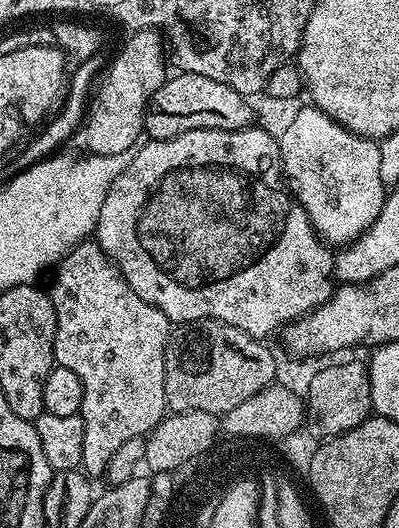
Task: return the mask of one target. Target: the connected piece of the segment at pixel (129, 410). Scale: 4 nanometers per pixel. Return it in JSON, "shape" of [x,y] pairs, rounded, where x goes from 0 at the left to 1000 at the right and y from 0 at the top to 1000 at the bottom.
{"shape":[[[216,455],[193,466],[180,466],[163,479],[160,489],[143,498],[138,517],[143,521],[133,527],[133,544],[120,544],[118,549],[123,566],[128,566],[138,583],[138,606],[143,608],[143,627],[133,638],[133,684],[140,691],[158,697],[178,697],[188,705],[188,712],[198,712],[198,720],[208,727],[208,765],[203,767],[201,780],[203,794],[208,795],[208,864],[203,866],[201,888],[226,907],[243,909],[243,903],[251,907],[261,900],[278,864],[288,864],[291,852],[306,841],[318,841],[318,833],[338,833],[371,824],[373,816],[393,807],[406,792],[416,790],[414,661],[424,650],[429,612],[419,598],[409,598],[409,591],[398,591],[398,583],[368,576],[368,568],[358,568],[358,561],[338,561],[328,538],[318,538],[318,530],[303,521],[293,502],[263,483],[258,470],[238,455]]]}

